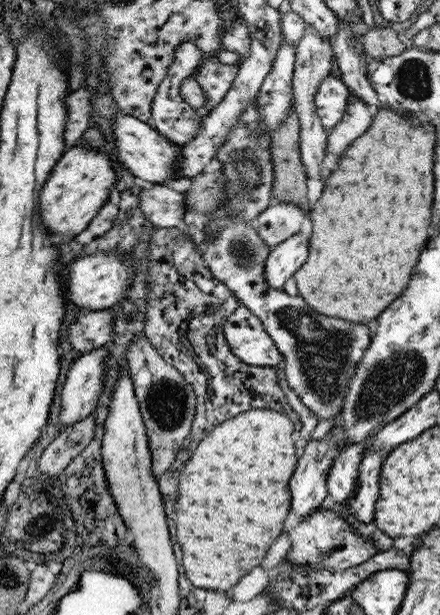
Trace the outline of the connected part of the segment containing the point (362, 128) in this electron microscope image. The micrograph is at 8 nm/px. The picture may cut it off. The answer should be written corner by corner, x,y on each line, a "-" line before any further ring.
351,92
342,120
327,135
325,151
340,157
354,140
370,128
373,118
368,105

